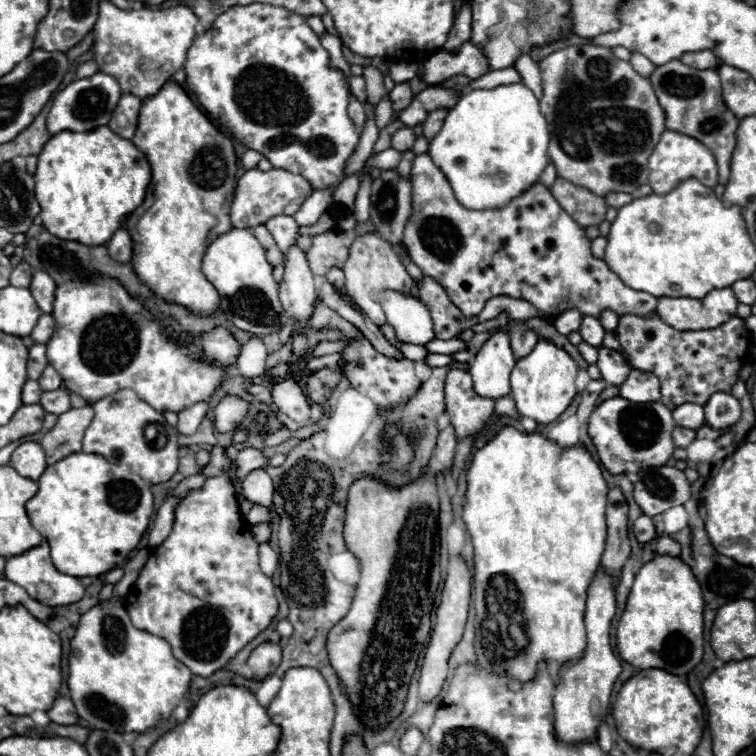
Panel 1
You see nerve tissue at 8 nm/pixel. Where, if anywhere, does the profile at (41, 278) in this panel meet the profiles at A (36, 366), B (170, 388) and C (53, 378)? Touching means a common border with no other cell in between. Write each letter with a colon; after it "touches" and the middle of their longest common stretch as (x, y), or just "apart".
A: apart
B: touches (53, 298)
C: apart

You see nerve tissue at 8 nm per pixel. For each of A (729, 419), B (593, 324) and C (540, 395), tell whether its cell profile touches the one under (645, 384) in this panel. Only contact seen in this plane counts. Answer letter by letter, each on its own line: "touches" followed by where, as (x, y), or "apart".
A: apart
B: apart
C: apart

